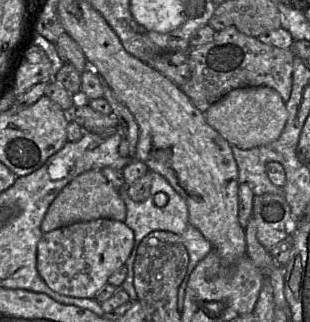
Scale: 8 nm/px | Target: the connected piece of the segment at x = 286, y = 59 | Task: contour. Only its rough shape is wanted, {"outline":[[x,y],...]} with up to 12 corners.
{"outline":[[233,26],[190,48],[180,88],[203,113],[230,91],[286,103],[292,49]]}

